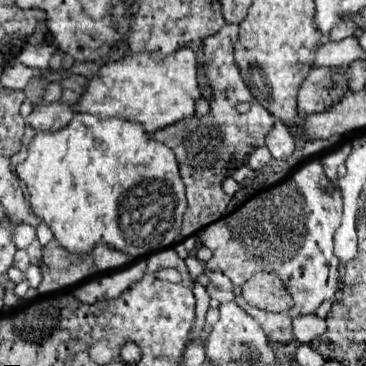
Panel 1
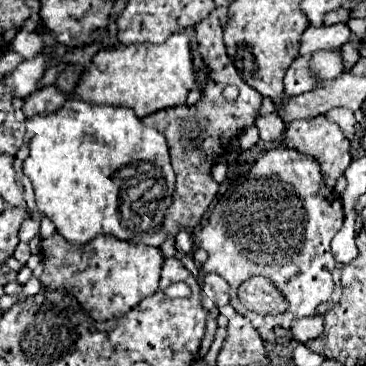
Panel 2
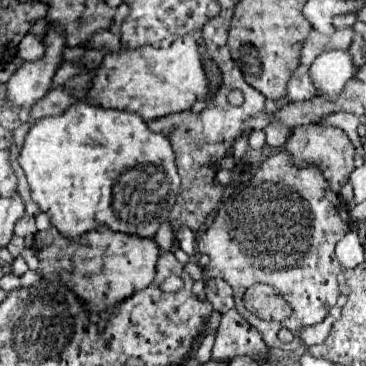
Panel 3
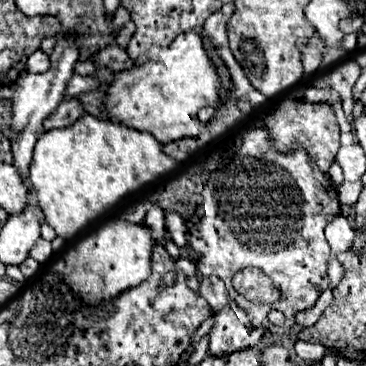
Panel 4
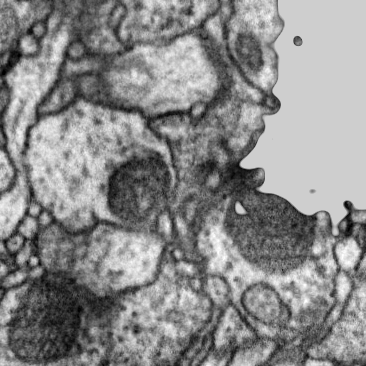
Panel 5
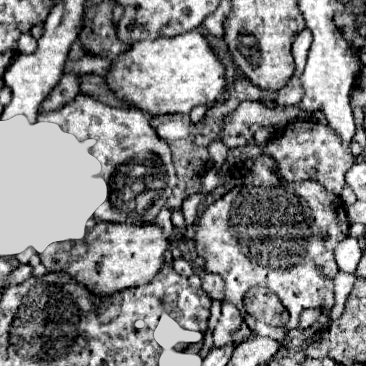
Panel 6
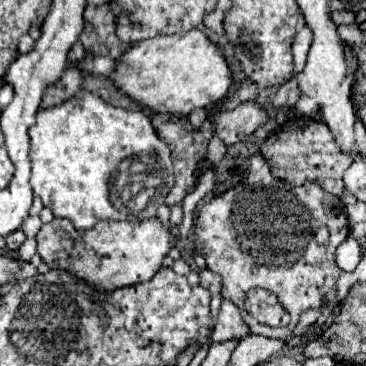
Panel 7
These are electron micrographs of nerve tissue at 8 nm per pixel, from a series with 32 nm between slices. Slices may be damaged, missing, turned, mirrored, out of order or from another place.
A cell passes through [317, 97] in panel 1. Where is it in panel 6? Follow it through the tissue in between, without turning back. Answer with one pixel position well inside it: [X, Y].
[290, 95]

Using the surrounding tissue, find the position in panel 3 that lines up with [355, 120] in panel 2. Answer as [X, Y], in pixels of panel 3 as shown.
[361, 125]

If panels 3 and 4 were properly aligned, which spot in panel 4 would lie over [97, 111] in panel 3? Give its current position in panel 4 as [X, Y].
[106, 128]

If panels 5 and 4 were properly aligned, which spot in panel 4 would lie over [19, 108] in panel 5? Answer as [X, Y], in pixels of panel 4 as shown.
[25, 121]

